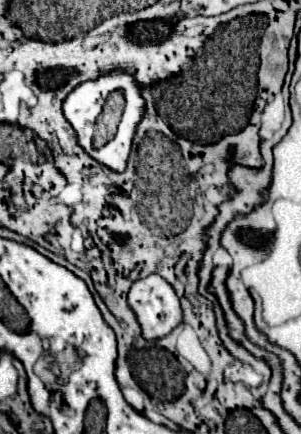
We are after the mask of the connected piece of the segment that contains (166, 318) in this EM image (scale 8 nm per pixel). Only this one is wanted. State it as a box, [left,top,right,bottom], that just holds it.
[129,274,183,340]

